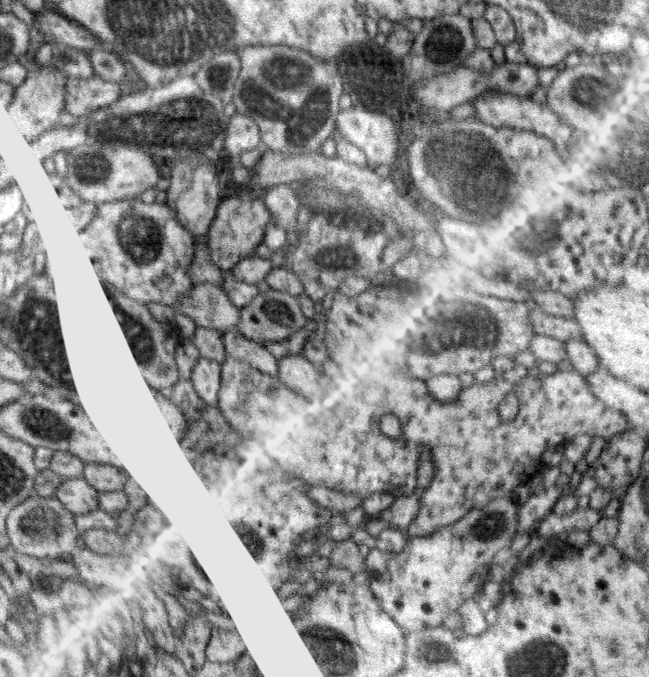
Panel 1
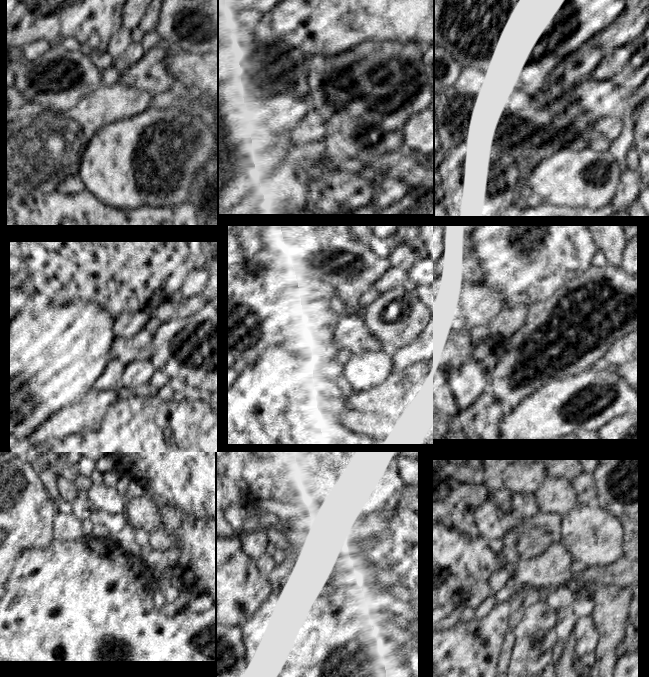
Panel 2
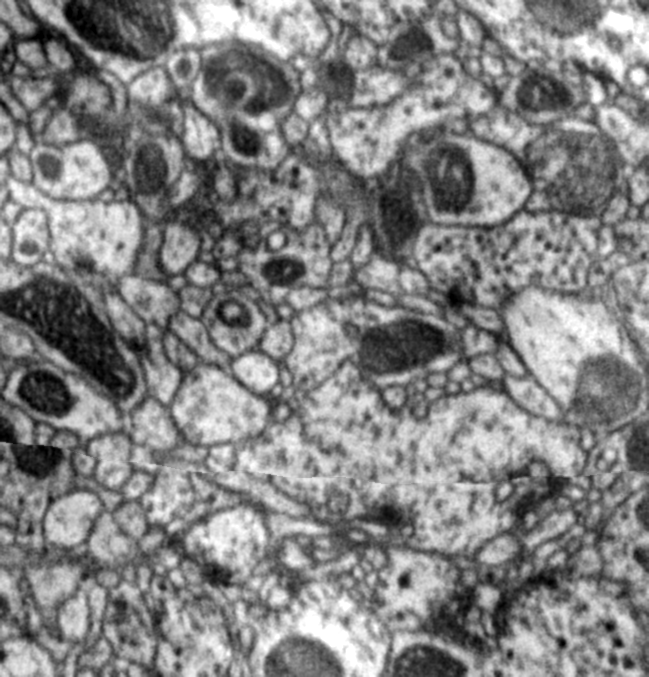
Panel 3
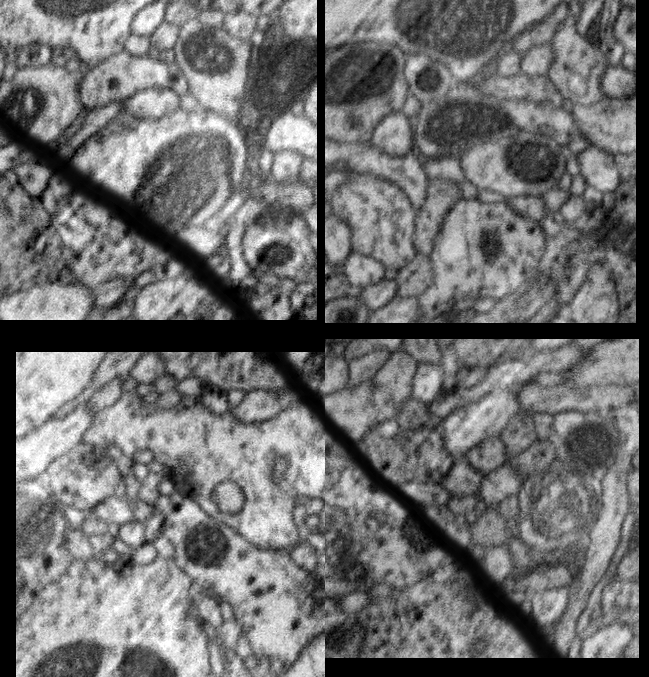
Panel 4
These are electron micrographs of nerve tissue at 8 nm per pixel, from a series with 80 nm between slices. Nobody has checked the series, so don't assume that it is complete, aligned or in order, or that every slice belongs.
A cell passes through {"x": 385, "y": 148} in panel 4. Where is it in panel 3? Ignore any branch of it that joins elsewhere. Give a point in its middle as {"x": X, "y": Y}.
{"x": 201, "y": 139}

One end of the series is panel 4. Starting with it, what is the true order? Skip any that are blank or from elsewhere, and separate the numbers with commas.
4, 1, 2, 3

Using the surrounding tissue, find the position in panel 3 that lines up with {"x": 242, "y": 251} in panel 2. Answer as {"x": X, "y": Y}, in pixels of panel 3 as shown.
{"x": 373, "y": 276}

